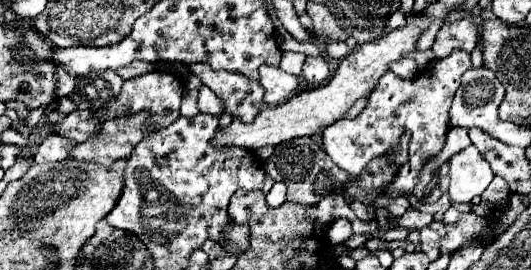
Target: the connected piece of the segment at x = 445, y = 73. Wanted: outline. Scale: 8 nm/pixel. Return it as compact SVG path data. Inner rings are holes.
M453 51L453 55L437 59L433 65L429 65L427 71L421 71L415 79L399 79L397 75L387 71L379 79L375 91L371 93L367 109L357 119L353 121L341 119L329 125L325 133L321 133L327 155L351 177L361 175L369 159L375 159L377 155L387 155L389 149L397 149L401 133L409 131L411 133L409 161L399 167L393 185L387 187L385 195L387 197L411 195L421 167L445 145L445 135L449 131L451 101L459 87L459 79L467 69L471 69L471 59L467 57L467 53Z

